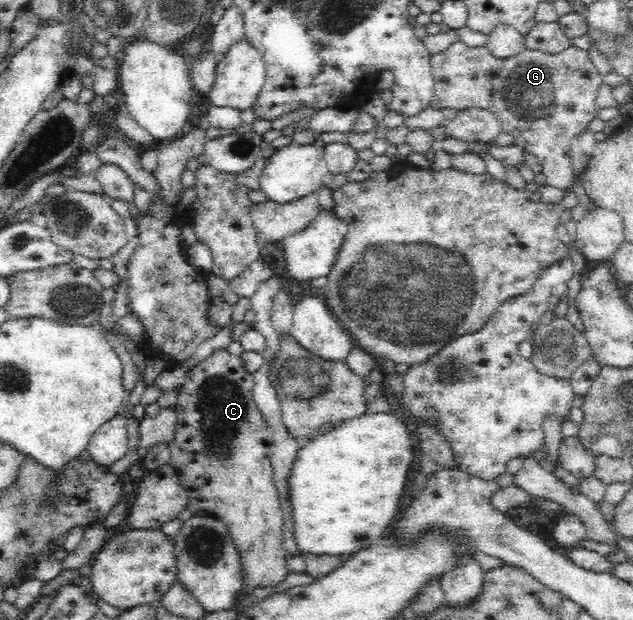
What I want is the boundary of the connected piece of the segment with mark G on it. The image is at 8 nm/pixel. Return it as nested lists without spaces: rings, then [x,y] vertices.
[[[457,41],[445,51],[430,57],[430,72],[434,79],[434,93],[430,100],[431,109],[439,111],[452,108],[461,111],[478,108],[491,111],[500,121],[502,131],[512,136],[514,145],[539,159],[547,184],[564,190],[570,189],[575,177],[573,158],[569,150],[570,141],[596,118],[599,111],[596,104],[597,93],[599,93],[599,87],[603,85],[603,76],[593,66],[586,47],[572,43],[554,54],[525,49],[521,53],[503,59],[495,57],[484,46],[473,48],[463,41]]]

